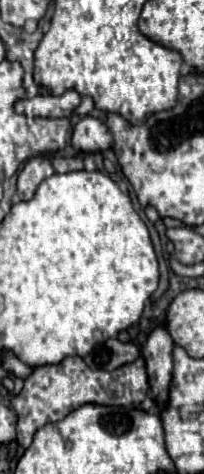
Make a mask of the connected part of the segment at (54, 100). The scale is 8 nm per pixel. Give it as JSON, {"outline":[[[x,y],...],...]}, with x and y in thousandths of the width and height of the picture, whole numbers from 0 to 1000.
{"outline":[[[333,190],[304,203],[176,203],[176,207],[88,211],[78,236],[127,247],[343,249],[392,224],[392,198]]]}

